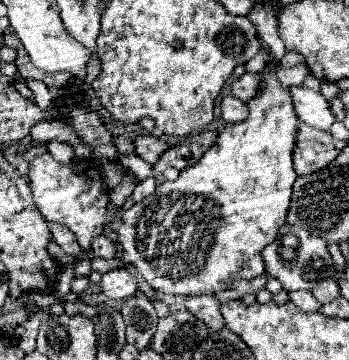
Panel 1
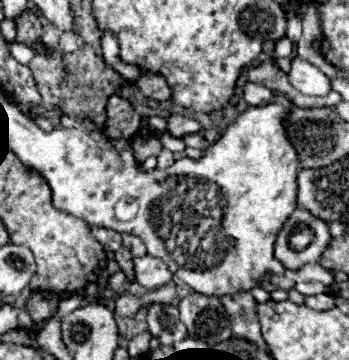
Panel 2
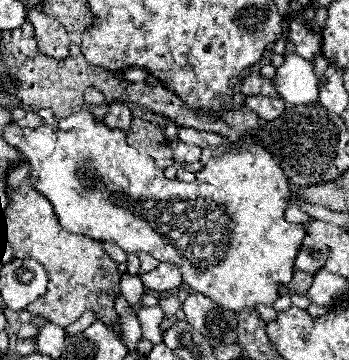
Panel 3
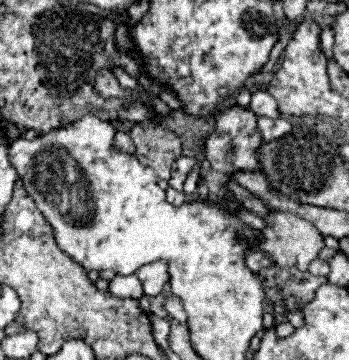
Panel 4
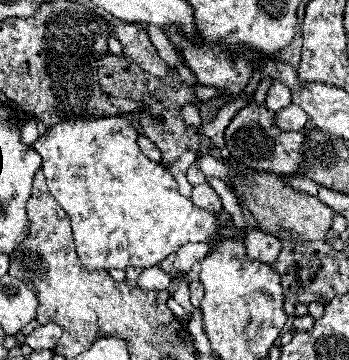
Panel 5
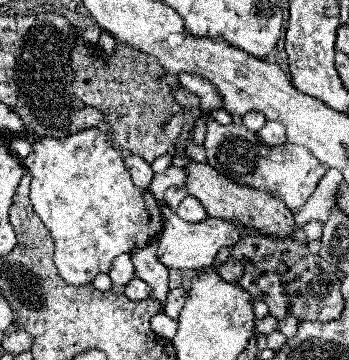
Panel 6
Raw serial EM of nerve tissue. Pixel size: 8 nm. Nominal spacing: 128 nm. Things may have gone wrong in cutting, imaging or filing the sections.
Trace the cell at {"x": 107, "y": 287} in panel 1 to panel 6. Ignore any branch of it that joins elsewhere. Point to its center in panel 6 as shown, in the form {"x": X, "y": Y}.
{"x": 183, "y": 246}

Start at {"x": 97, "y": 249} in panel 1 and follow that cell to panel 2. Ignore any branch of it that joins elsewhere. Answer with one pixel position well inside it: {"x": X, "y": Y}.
{"x": 134, "y": 243}

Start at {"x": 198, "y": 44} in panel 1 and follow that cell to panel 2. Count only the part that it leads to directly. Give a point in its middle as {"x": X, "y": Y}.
{"x": 198, "y": 27}

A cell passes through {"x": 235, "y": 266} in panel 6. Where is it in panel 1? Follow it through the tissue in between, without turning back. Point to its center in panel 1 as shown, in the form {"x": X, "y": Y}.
{"x": 300, "y": 260}

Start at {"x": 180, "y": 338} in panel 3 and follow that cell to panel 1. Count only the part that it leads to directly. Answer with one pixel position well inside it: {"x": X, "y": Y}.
{"x": 138, "y": 313}

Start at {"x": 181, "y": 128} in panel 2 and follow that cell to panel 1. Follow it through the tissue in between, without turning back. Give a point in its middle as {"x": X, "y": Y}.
{"x": 150, "y": 149}

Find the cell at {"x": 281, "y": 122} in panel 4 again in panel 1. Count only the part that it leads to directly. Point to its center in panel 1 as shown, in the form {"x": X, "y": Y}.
{"x": 233, "y": 111}

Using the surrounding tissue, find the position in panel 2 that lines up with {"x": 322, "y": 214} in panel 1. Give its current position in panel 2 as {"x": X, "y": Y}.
{"x": 333, "y": 198}

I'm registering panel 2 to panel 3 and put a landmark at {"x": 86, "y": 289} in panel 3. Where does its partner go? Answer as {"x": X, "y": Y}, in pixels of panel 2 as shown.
{"x": 80, "y": 282}

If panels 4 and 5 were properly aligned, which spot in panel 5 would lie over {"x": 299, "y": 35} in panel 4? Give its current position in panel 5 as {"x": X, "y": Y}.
{"x": 314, "y": 22}

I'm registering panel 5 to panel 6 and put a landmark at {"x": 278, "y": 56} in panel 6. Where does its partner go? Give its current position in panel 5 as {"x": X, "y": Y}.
{"x": 293, "y": 43}

